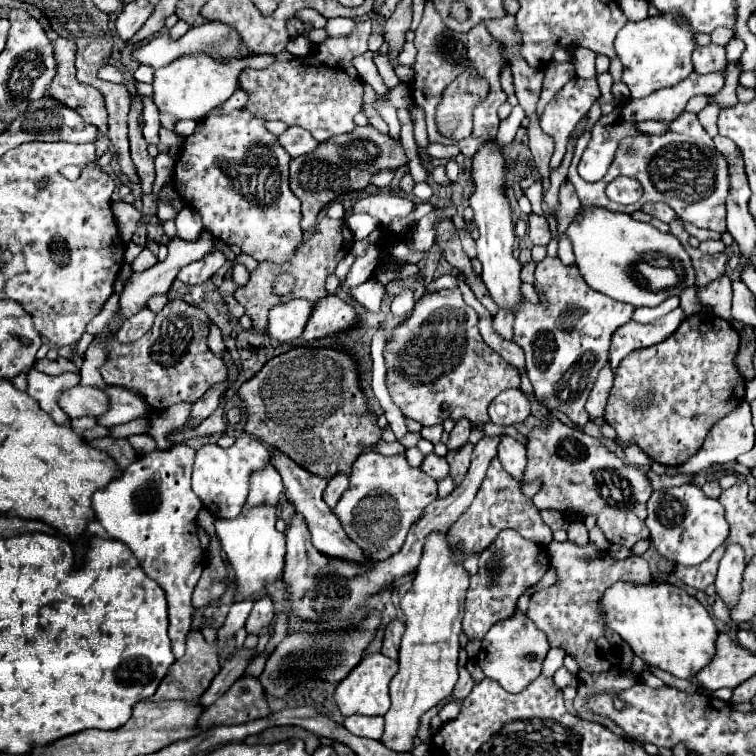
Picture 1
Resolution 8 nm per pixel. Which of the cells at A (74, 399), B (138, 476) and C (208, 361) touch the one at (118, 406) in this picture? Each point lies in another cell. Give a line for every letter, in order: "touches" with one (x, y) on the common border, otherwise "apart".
A: touches (109, 403)
B: apart
C: touches (133, 390)

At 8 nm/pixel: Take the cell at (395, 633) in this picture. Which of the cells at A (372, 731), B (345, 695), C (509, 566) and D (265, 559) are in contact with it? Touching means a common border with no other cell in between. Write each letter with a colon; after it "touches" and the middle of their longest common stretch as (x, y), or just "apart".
A: apart
B: touches (388, 656)
C: apart
D: apart

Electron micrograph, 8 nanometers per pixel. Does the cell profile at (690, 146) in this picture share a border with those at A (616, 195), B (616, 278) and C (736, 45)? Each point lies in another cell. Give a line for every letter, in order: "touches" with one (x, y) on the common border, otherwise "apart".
A: touches (624, 203)
B: touches (609, 209)
C: apart

